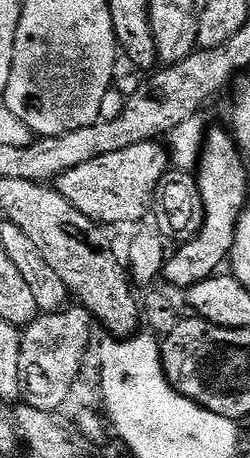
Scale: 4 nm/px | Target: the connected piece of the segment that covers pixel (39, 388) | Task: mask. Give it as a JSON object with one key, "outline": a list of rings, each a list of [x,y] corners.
{"outline":[[[67,306],[60,312],[47,312],[24,328],[22,382],[33,407],[58,410],[73,394],[74,383],[82,372],[82,363],[90,348],[90,331],[93,328],[96,328],[96,321],[90,309],[83,306]]]}

